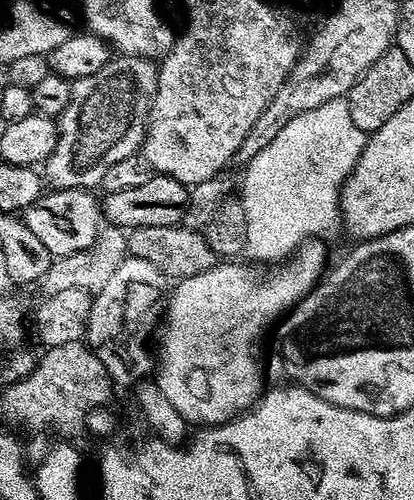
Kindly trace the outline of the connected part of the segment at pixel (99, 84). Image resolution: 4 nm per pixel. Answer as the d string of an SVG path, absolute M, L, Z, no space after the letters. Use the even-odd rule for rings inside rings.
M120 56L109 60L93 75L82 76L71 83L69 102L56 123L58 140L53 142L54 152L42 163L43 181L47 185L49 182L52 190L99 187L106 168L117 160L126 160L126 156L143 147L157 69L153 59L138 58L133 64L127 57Z

